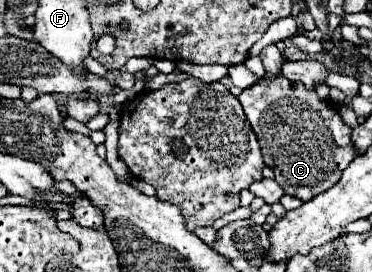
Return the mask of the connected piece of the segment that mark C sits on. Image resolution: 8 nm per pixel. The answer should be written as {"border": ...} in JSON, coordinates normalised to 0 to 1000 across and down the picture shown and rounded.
{"border":[[[702,283],[637,357],[696,511],[707,592],[734,621],[739,665],[777,717],[825,739],[901,680],[922,621],[954,585],[944,474],[917,445],[906,401],[858,371],[852,342],[777,290]]]}

